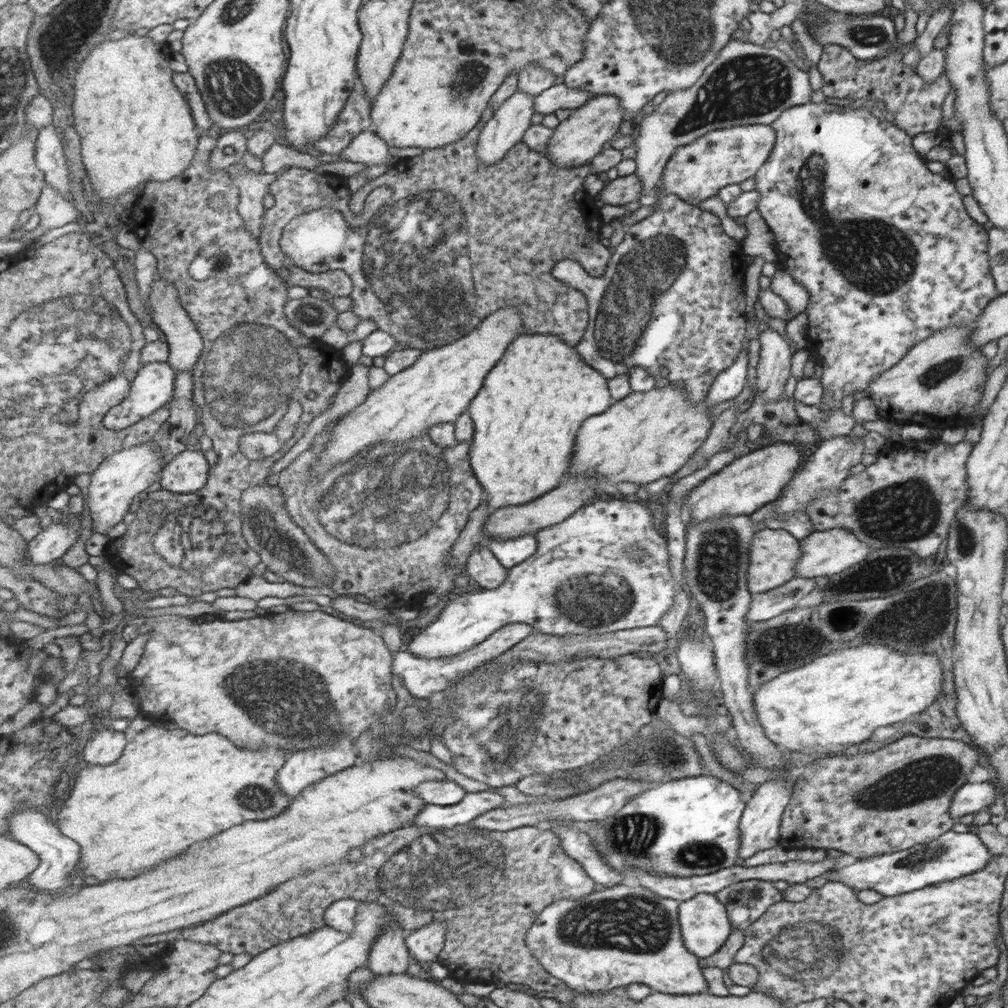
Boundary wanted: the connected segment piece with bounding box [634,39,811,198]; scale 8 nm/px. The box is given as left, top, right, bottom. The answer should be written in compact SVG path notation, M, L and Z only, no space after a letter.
M730 40L721 48L716 61L705 68L704 73L691 87L667 93L652 113L641 115L637 119L640 127L635 140L634 175L639 177L644 186L639 198L656 186L663 168L667 166L668 159L677 147L691 143L712 130L745 124L770 125L784 110L793 105L807 104L810 102L809 98L811 98L811 88L807 82L807 74L795 68L794 62L787 58L786 53L777 47L765 48L762 44L751 44L745 40Z

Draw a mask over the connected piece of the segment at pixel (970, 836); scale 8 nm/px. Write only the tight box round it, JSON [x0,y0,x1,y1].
[824,831,995,896]

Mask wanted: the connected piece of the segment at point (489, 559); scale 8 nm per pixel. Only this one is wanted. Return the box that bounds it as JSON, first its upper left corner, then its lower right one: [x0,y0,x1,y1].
[467,545,508,589]

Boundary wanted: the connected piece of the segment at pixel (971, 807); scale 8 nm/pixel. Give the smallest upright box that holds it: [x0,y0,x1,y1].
[948,781,995,820]

